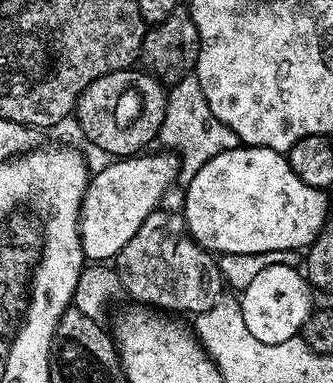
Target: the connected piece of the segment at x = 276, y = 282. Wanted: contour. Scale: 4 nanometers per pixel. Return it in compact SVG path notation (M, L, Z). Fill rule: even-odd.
M285 262L266 266L238 296L247 329L255 338L266 343L283 342L299 336L300 327L314 311L314 292L305 273L299 267L291 268L290 265Z

